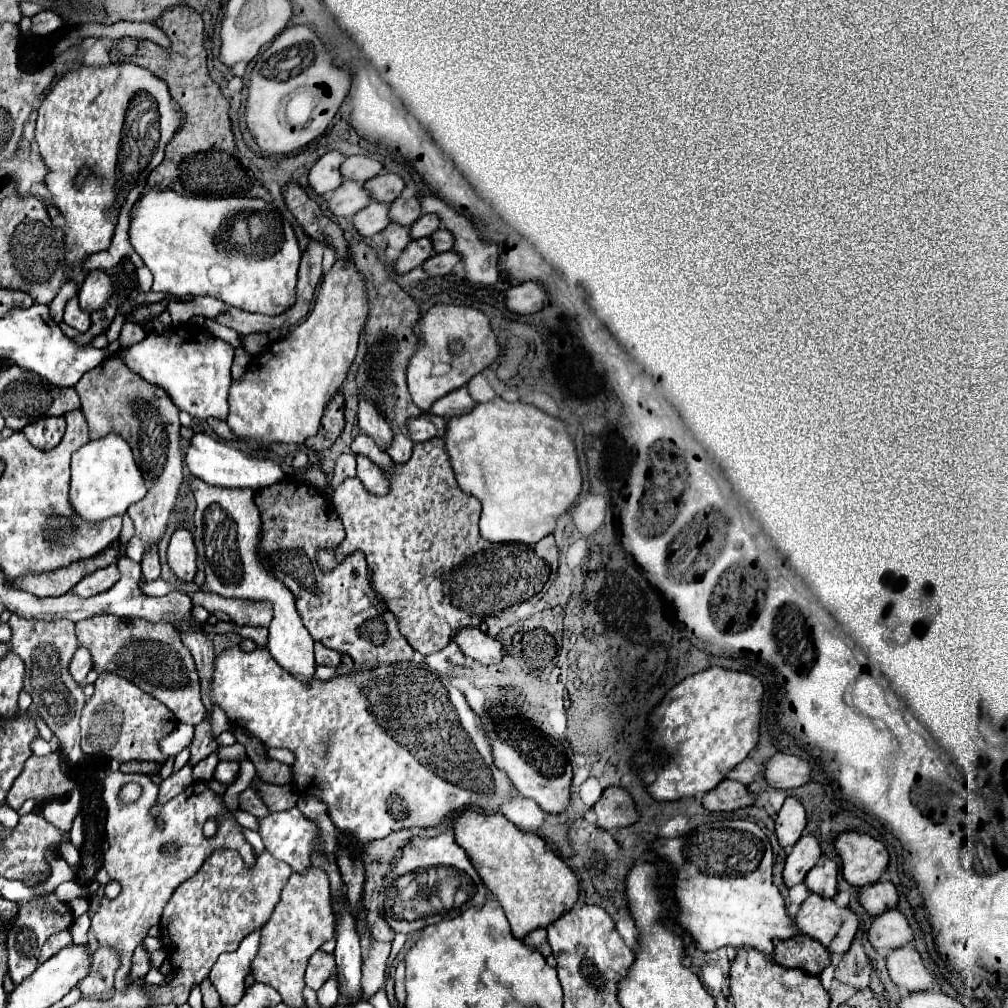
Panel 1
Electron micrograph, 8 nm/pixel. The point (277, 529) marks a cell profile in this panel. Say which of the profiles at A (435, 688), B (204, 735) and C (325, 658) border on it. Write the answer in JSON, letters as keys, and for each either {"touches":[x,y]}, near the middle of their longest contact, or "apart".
{"A":{"touches":[382,664]},"B":"apart","C":{"touches":[327,647]}}

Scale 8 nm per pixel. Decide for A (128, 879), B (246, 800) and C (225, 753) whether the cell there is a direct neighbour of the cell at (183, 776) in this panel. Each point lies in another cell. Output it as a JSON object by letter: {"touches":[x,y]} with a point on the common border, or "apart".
{"A":{"touches":[176,794]},"B":"apart","C":"apart"}

